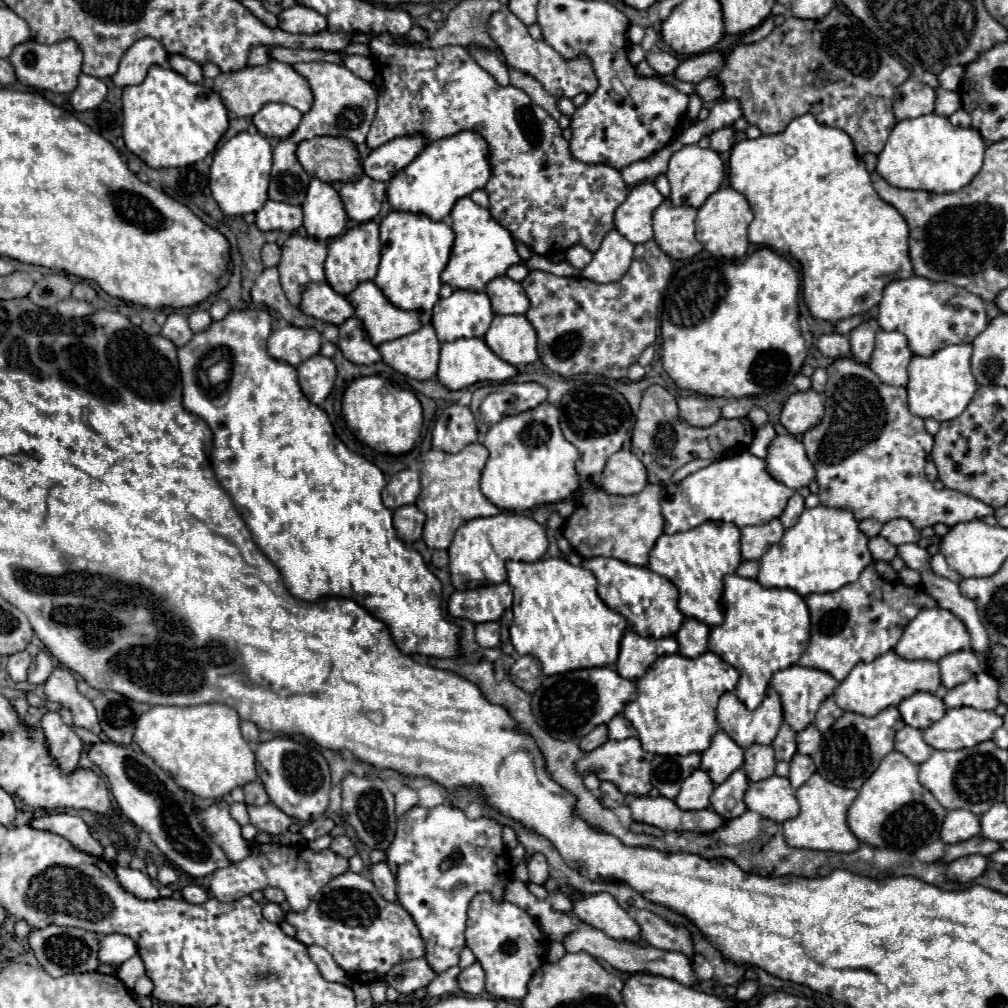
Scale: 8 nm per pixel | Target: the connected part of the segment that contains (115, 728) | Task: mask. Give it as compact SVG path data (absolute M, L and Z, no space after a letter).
M80 682L78 690L86 698L90 698L92 704L96 706L102 732L112 742L128 746L134 738L136 718L140 718L140 714L144 714L144 710L150 710L150 706L124 698L122 694L112 692L112 690L94 690L86 682Z

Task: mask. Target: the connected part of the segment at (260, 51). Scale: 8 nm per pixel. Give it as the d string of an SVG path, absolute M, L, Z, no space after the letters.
M256 46L256 48L252 48L252 50L250 50L250 60L248 60L248 64L250 64L250 66L260 66L260 64L270 62L270 60L272 60L270 50L268 50L268 48L264 48L264 46Z

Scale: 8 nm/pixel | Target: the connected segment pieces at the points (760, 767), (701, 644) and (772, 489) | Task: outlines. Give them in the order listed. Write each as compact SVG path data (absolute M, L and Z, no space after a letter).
M752 744L750 748L744 750L742 770L750 782L760 782L770 778L774 774L774 766L776 766L776 758L772 746Z
M686 618L676 634L678 652L688 658L696 658L704 654L708 650L708 634L710 634L710 626L694 618Z
M742 452L714 462L708 468L688 474L684 480L662 488L660 506L664 516L664 534L686 532L708 520L732 522L738 528L764 524L784 512L784 506L792 494L792 488L774 480L766 472L766 464L762 458L756 458L750 452Z

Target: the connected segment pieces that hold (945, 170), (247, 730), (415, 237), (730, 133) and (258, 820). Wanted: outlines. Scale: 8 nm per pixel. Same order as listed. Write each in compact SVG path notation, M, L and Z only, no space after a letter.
M932 112L894 126L884 150L878 154L876 172L896 188L952 194L968 186L980 172L984 150L986 142L978 130L952 126L946 116Z
M242 720L242 722L240 722L240 730L242 730L242 736L244 736L250 744L256 744L256 742L258 742L258 726L256 726L254 722Z
M392 210L380 222L380 242L382 260L374 284L394 306L402 310L430 312L438 302L438 290L442 286L440 274L446 268L454 246L452 226L448 222L434 222L424 214Z
M724 126L720 130L714 130L708 138L710 138L710 148L716 150L718 154L730 152L736 142L736 130L732 126Z
M268 802L264 806L248 806L250 822L260 830L268 834L280 834L290 828L294 822L288 814L284 814L274 802Z

